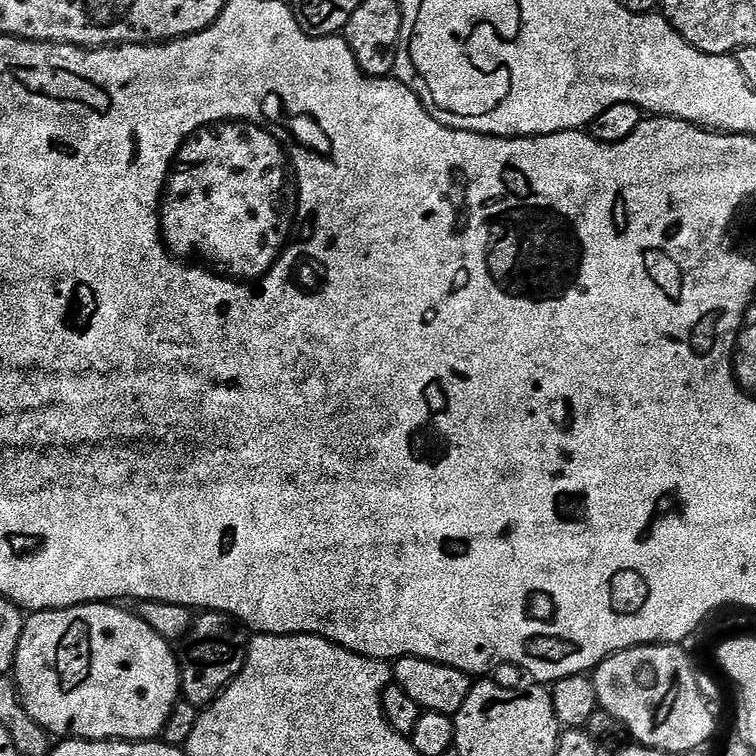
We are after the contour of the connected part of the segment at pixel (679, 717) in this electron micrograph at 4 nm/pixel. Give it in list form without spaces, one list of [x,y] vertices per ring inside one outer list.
[[[644,644],[606,657],[591,673],[600,707],[625,726],[637,745],[672,752],[692,752],[716,732],[716,716],[696,681],[692,660],[674,644]]]

